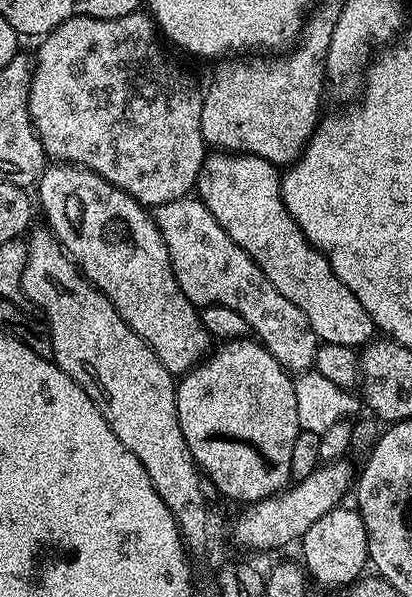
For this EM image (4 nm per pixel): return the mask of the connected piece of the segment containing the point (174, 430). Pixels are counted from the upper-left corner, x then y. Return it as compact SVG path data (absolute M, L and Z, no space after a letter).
M45 227L28 236L27 261L22 277L23 297L29 304L36 303L43 312L47 328L53 337L53 353L51 359L69 378L77 381L85 393L101 409L101 417L117 433L117 441L145 465L145 473L149 473L149 481L153 481L153 489L157 489L157 497L165 501L169 513L173 513L173 521L177 521L179 535L183 538L183 546L192 556L203 555L207 551L207 534L211 531L211 519L207 516L207 499L203 496L201 472L195 466L189 445L181 433L181 421L177 413L175 389L176 376L161 365L159 358L149 349L149 345L117 313L109 297L105 297L95 286L83 276L82 271L72 262L68 253L63 250L59 240Z

